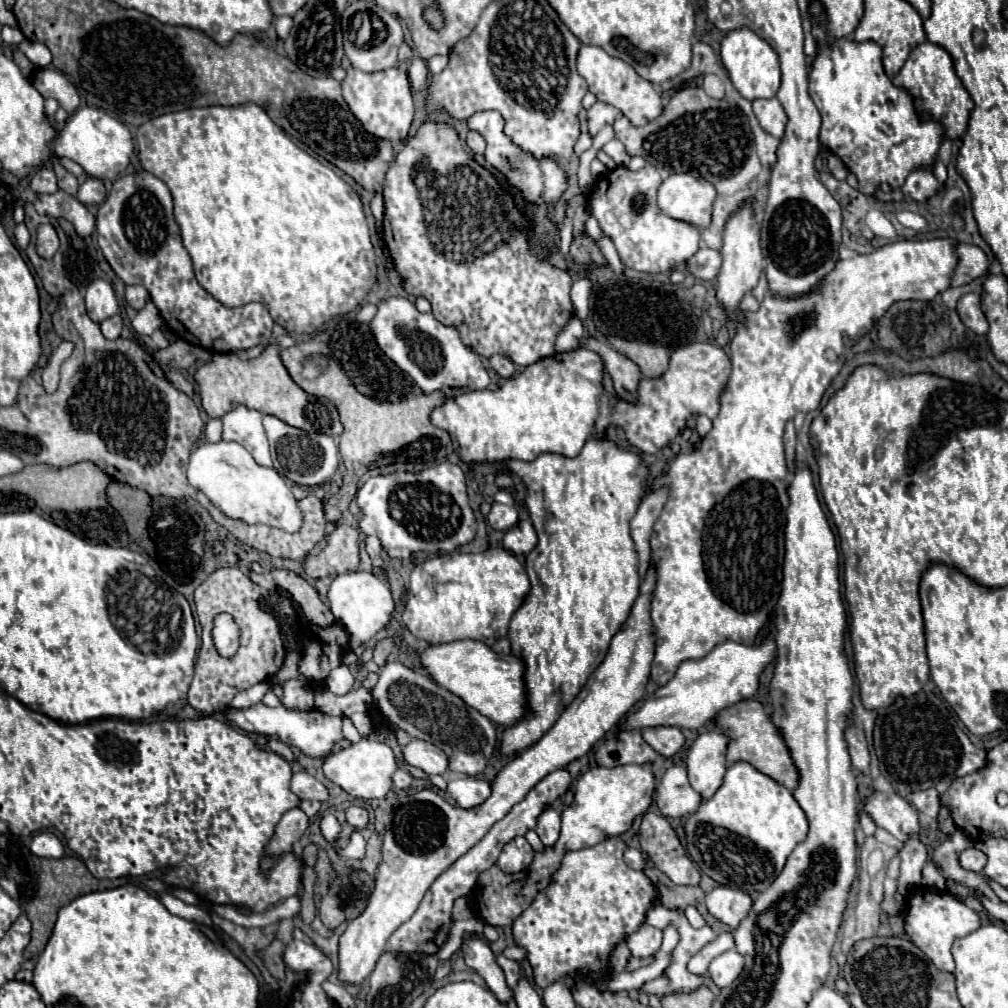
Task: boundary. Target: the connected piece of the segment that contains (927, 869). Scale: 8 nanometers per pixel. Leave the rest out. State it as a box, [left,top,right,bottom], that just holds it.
[922,860,946,890]

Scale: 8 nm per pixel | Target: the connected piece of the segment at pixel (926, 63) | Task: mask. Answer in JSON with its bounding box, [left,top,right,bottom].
[892,42,974,140]

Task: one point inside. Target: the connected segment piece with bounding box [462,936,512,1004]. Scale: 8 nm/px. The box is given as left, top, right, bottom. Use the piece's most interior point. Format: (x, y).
(477, 953)

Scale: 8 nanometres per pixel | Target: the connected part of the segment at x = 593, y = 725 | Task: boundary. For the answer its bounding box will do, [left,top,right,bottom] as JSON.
[338,558,656,984]

